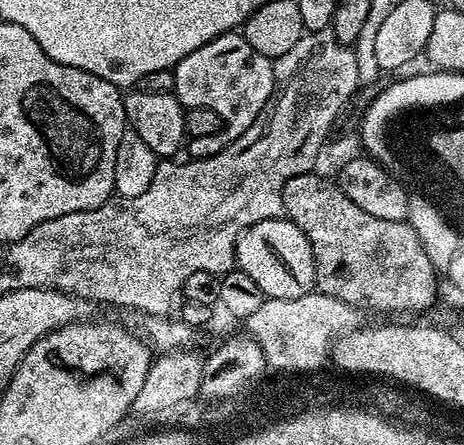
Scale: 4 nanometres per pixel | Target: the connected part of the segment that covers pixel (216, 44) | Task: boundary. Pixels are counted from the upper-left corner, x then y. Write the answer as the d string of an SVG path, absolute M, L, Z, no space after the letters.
M239 31L227 32L194 50L194 54L186 54L176 63L175 96L185 109L194 106L206 106L206 110L214 110L218 114L221 127L218 134L210 138L191 138L187 141L186 152L189 157L213 156L223 150L227 144L237 140L256 119L260 117L264 107L276 88L273 57L258 54L250 42Z

